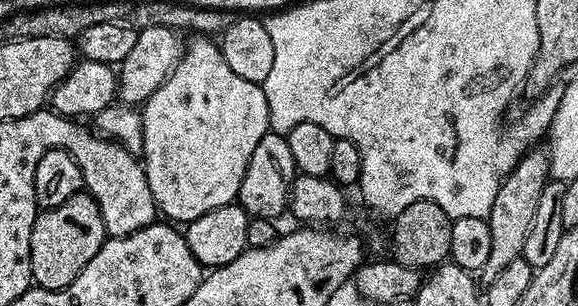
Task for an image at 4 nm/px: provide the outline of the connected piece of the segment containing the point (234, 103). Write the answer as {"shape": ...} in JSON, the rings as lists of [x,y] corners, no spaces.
{"shape":[[[195,38],[192,40],[195,41],[193,41],[192,44],[188,43],[186,45],[185,51],[180,56],[178,64],[172,69],[165,83],[149,97],[141,108],[143,118],[143,150],[141,153],[141,163],[144,172],[147,173],[149,190],[155,199],[156,209],[158,209],[162,215],[164,212],[164,214],[168,216],[164,216],[168,221],[178,222],[183,226],[190,224],[191,221],[197,218],[201,218],[201,214],[209,214],[209,210],[217,210],[217,206],[236,203],[239,191],[241,190],[241,182],[245,178],[247,167],[253,158],[253,150],[257,150],[257,142],[261,142],[261,138],[271,127],[269,102],[263,93],[263,85],[254,84],[252,80],[241,78],[241,74],[235,74],[233,70],[229,68],[229,62],[225,62],[223,52],[214,39]]]}

